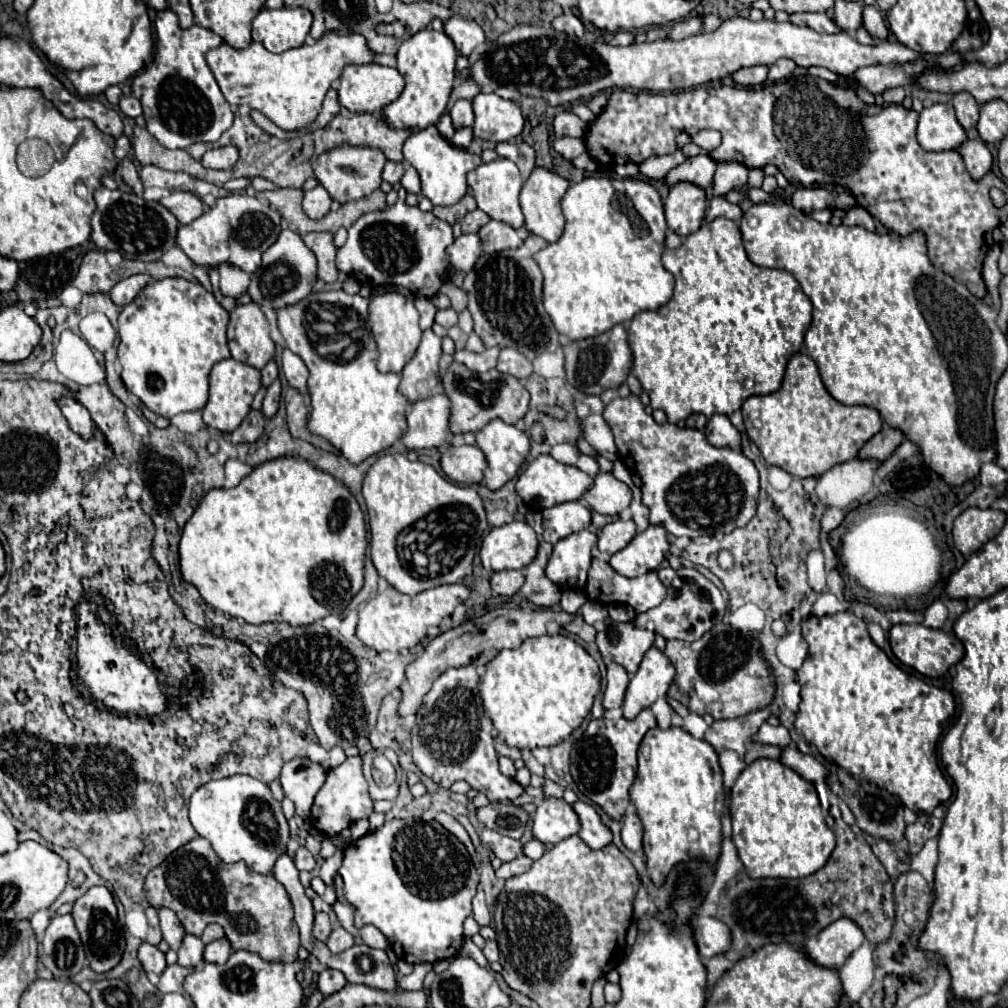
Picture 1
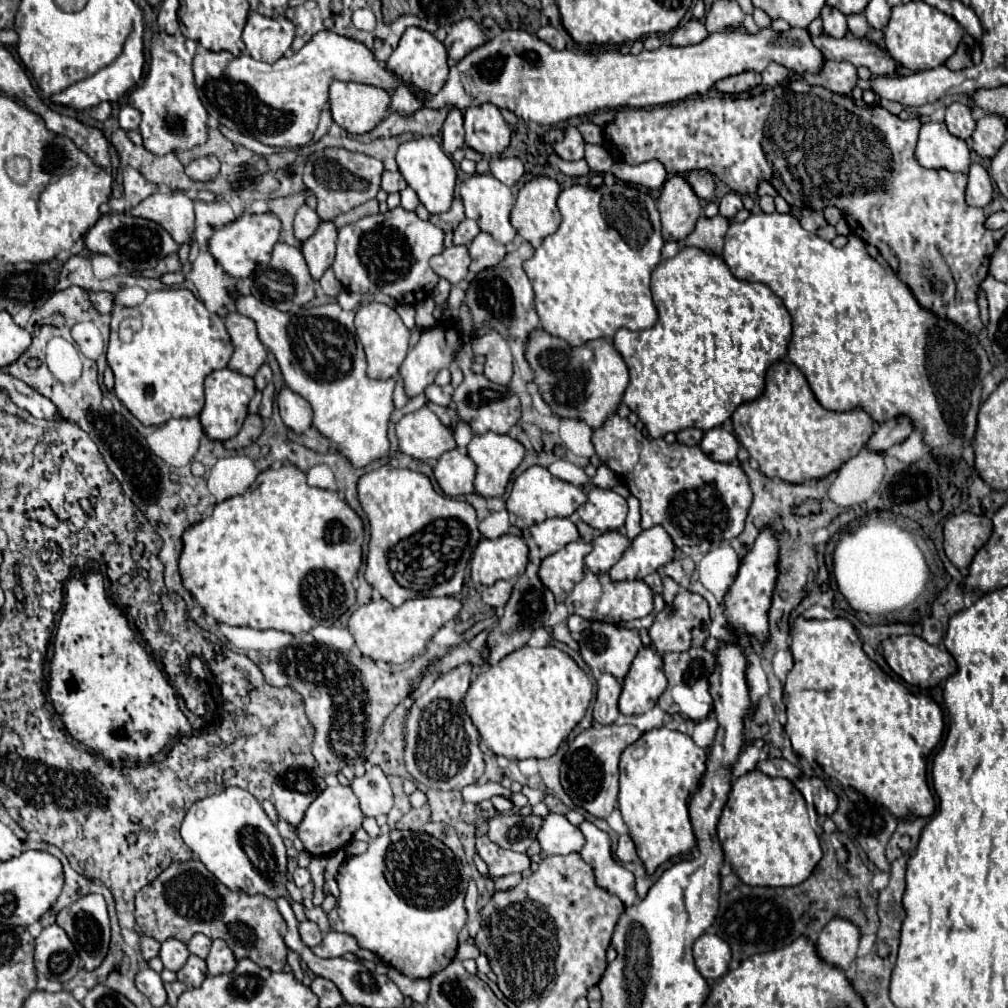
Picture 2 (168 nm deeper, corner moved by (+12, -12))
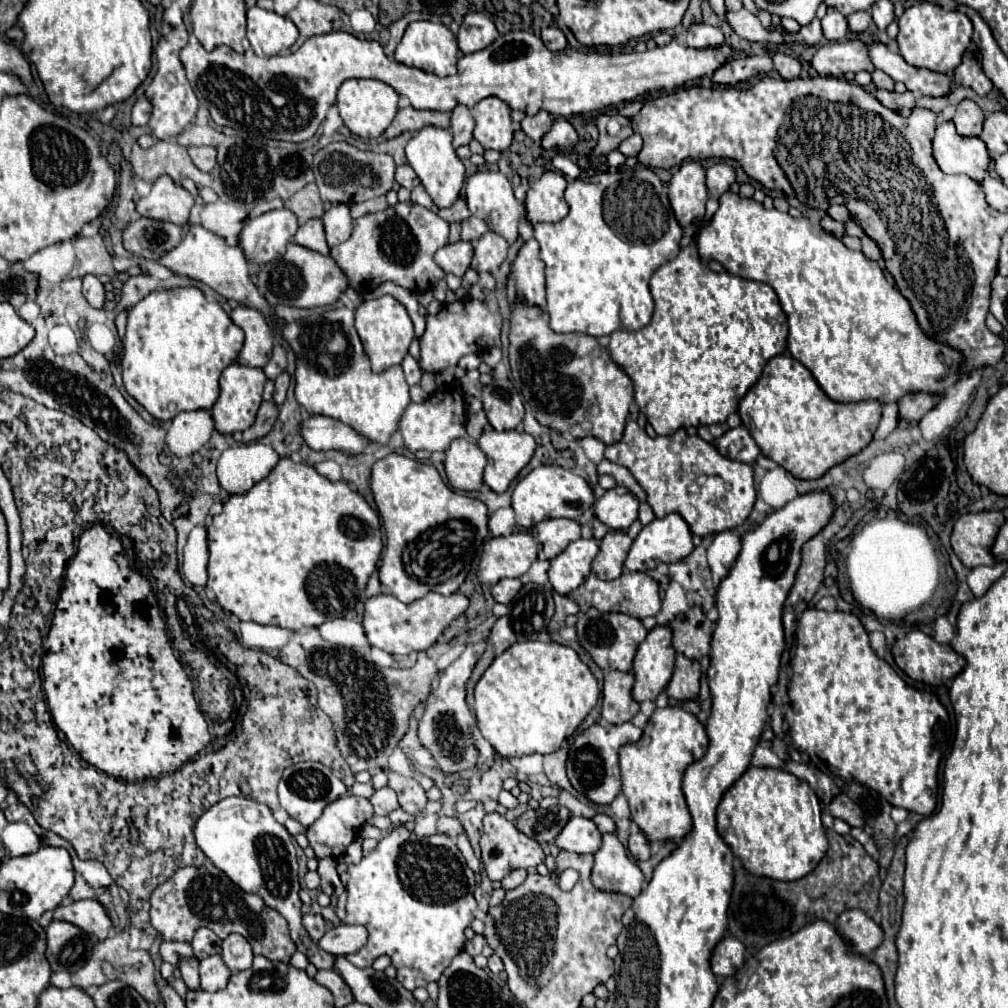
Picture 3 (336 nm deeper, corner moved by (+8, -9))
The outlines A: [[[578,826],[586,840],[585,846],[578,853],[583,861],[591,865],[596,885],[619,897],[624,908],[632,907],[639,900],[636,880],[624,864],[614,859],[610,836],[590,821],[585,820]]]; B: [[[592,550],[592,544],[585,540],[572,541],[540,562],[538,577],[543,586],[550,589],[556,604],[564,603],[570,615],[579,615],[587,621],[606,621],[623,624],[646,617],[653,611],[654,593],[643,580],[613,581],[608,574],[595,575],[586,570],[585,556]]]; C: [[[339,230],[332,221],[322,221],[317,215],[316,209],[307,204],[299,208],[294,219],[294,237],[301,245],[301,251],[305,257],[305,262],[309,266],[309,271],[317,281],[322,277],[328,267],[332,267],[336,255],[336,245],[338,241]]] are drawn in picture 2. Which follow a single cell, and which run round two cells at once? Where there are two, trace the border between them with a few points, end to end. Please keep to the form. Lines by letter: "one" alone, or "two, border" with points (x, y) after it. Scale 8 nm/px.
A: one
B: two, border (586, 570), (582, 578), (568, 593), (564, 602)
C: two, border (322, 221), (311, 236), (299, 243)

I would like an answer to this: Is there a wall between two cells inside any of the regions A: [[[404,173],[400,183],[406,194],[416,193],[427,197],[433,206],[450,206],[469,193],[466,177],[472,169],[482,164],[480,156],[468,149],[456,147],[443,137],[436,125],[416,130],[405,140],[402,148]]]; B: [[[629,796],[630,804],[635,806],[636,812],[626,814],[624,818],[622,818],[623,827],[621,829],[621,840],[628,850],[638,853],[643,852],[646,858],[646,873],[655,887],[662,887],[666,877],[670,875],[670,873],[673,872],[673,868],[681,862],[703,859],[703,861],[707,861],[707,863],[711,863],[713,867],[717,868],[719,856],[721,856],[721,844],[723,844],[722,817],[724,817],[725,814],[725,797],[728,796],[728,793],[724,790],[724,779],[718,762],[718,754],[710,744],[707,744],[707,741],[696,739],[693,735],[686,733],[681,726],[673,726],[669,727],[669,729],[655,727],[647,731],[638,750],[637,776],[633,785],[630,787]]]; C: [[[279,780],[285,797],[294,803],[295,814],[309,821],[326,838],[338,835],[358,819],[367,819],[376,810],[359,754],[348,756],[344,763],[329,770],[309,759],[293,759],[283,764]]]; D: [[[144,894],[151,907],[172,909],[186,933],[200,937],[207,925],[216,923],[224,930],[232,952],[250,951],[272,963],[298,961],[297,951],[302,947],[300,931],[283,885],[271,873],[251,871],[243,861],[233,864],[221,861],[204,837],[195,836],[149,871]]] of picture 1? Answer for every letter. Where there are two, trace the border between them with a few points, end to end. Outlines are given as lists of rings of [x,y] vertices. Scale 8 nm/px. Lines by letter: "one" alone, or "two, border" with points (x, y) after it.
A: two, border (404, 160), (418, 174), (420, 194)
B: two, border (636, 812), (635, 814), (641, 822), (643, 829), (641, 851)
C: two, border (328, 770), (323, 778), (323, 783), (314, 796), (309, 820)
D: one

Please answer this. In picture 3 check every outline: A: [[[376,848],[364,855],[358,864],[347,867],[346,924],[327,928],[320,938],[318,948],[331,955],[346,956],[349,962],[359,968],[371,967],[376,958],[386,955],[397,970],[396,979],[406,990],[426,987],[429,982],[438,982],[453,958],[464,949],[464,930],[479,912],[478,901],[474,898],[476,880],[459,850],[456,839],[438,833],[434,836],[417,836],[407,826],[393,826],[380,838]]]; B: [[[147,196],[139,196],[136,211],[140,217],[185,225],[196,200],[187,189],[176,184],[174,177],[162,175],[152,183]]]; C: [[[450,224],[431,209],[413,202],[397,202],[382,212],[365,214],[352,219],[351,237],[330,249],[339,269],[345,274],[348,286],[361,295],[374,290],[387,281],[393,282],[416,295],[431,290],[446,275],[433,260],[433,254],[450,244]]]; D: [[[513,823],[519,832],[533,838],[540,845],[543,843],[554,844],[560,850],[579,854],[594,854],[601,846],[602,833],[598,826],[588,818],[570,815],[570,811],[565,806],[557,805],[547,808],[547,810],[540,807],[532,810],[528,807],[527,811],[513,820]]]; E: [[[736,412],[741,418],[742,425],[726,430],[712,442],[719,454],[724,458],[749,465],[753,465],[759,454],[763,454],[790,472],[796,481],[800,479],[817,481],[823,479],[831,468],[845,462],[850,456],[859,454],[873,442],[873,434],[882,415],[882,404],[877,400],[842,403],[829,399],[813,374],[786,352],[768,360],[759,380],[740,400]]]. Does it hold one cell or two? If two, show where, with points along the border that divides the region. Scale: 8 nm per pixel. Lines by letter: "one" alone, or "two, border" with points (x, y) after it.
A: two, border (347, 923), (360, 924), (366, 930), (367, 939), (358, 950), (353, 951), (346, 957)
B: one
C: one
D: two, border (570, 815), (554, 837), (553, 843)
E: two, border (742, 424), (755, 442), (760, 453)

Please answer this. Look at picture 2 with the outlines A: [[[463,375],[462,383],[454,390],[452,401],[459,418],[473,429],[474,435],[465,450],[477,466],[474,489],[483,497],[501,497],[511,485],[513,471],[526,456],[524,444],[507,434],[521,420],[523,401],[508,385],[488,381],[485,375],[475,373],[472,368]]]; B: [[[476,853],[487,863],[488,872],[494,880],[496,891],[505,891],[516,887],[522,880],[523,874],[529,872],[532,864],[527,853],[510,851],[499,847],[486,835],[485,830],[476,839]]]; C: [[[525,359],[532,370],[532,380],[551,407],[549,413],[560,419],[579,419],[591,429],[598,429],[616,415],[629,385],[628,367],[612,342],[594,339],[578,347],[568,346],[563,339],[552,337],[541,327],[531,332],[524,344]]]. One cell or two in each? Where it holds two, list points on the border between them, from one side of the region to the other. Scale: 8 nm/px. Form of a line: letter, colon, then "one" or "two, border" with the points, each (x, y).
A: two, border (474, 434), (482, 434), (487, 431), (506, 434)
B: two, border (523, 873), (521, 871), (510, 872), (493, 879)
C: one

